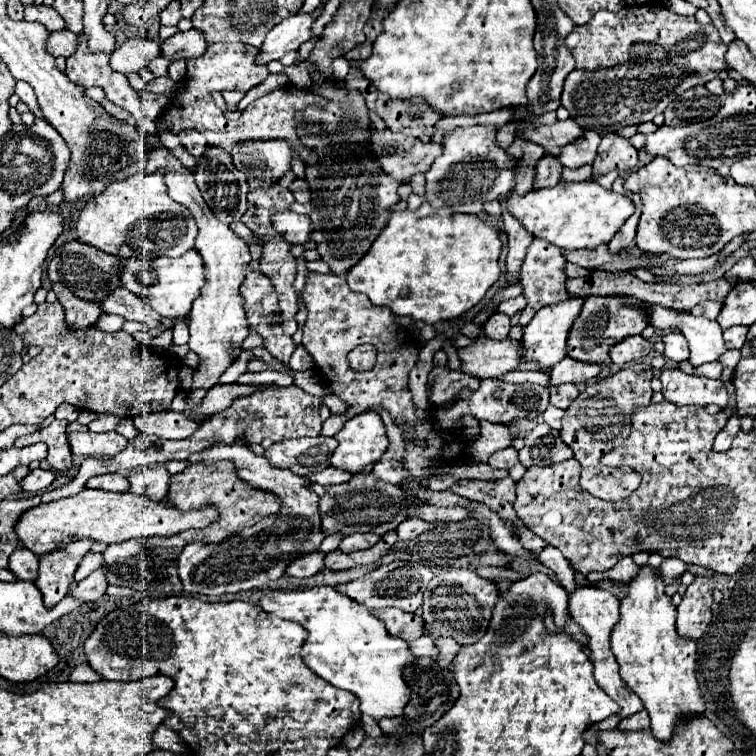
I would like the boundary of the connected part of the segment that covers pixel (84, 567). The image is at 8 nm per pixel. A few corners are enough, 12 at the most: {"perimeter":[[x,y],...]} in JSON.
{"perimeter":[[88,552],[80,562],[74,584],[102,568],[104,556],[100,552]]}

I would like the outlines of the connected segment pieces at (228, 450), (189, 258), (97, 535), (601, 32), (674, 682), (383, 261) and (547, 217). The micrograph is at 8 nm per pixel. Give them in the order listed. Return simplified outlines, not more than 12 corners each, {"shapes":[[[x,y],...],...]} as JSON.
{"shapes":[[[216,444],[190,464],[232,460],[282,508],[224,542],[186,544],[184,592],[264,588],[324,540],[306,476],[246,446]],[[128,258],[120,280],[160,316],[172,344],[189,342],[182,316],[206,284],[204,260]],[[84,488],[16,524],[42,556],[68,540],[174,536],[216,522],[134,492]],[[600,10],[566,46],[562,106],[600,134],[726,66],[712,24]],[[638,568],[612,652],[658,740],[702,714],[696,642],[660,572]],[[394,212],[346,282],[436,324],[500,278],[500,234]],[[598,182],[512,194],[506,210],[564,250],[610,242],[628,196]]]}

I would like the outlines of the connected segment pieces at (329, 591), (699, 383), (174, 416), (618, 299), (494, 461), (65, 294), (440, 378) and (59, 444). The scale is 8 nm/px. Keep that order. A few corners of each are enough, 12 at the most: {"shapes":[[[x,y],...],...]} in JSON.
{"shapes":[[[332,586],[262,590],[300,656],[376,720],[402,716],[416,658]],[[662,370],[664,398],[684,404],[728,406],[722,380]],[[170,410],[136,416],[140,434],[188,438],[200,428]],[[588,296],[568,356],[610,366],[610,346],[648,326],[634,296]],[[512,446],[490,456],[492,468],[510,470],[518,464],[518,450]],[[54,284],[70,328],[92,326],[102,314],[100,304],[72,296],[64,284]],[[432,368],[428,398],[436,406],[458,400],[464,386],[476,390],[480,378]],[[68,420],[18,438],[22,448],[36,442],[48,446],[52,470],[68,472],[74,466],[68,448]]]}

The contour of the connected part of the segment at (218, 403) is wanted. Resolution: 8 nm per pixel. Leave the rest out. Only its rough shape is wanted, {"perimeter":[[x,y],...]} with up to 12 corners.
{"perimeter":[[216,384],[200,402],[198,412],[212,416],[226,410],[232,398],[254,392],[256,386]]}

